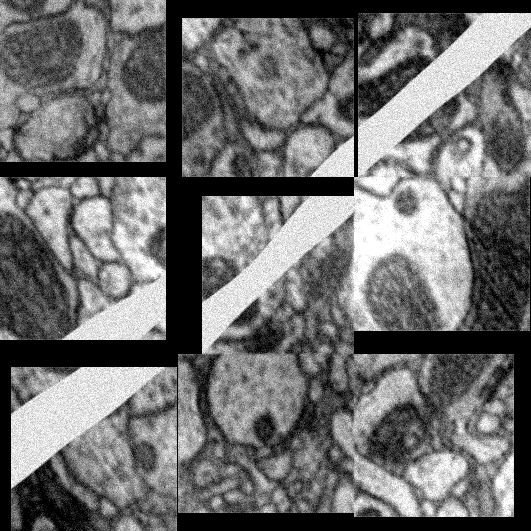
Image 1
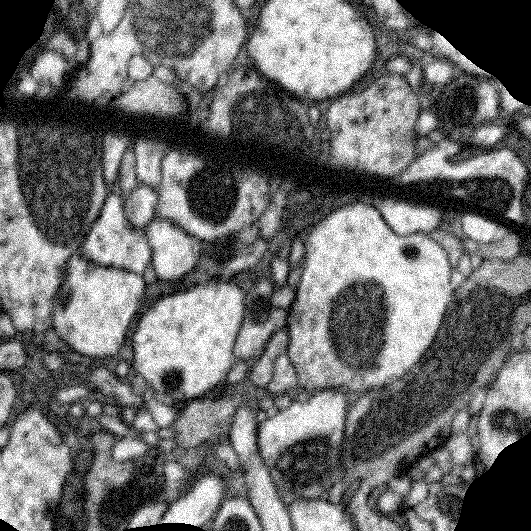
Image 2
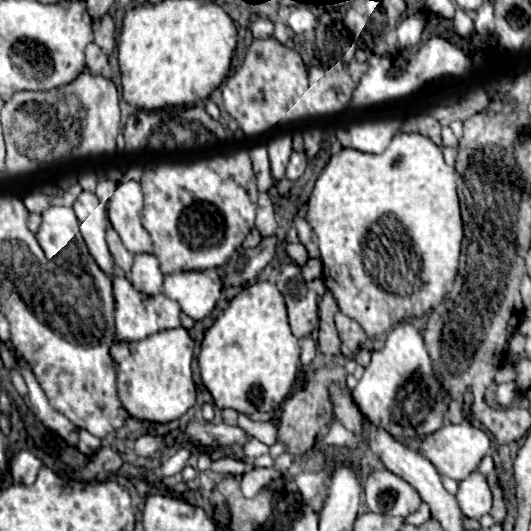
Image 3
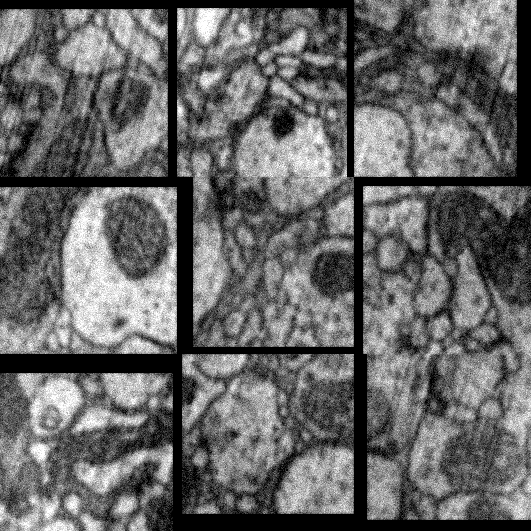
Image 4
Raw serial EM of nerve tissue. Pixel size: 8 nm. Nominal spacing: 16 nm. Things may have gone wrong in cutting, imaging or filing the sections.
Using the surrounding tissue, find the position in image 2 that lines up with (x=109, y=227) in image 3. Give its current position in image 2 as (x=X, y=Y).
(x=131, y=149)

